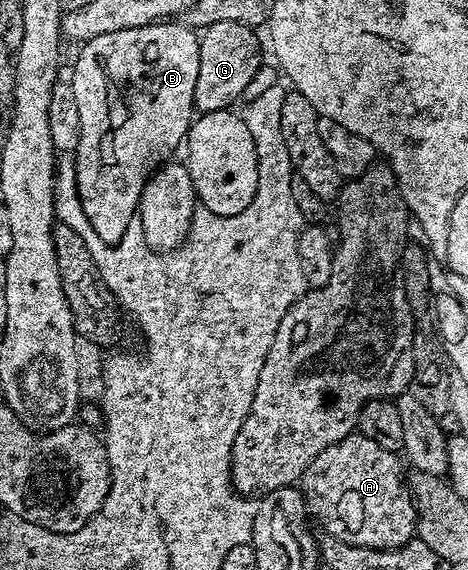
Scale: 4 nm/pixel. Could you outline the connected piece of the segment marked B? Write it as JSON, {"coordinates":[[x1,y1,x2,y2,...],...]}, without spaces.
{"coordinates":[[163,21,149,23,143,27,132,29,116,29,114,33,100,33,100,37,92,37,87,43,81,44,78,60,74,63,74,79,72,86,76,97,76,109,80,109,80,141,78,150,73,152,76,165,76,185,80,193,80,201,96,237,105,243,119,243,128,229,128,225,135,222,138,213,138,202,142,196,144,185,150,176,171,158,170,155,177,147,183,146,189,136,190,124,196,118,193,93,196,90,197,74,200,73,200,53,198,52,199,32,195,28,187,27,182,21]]}

